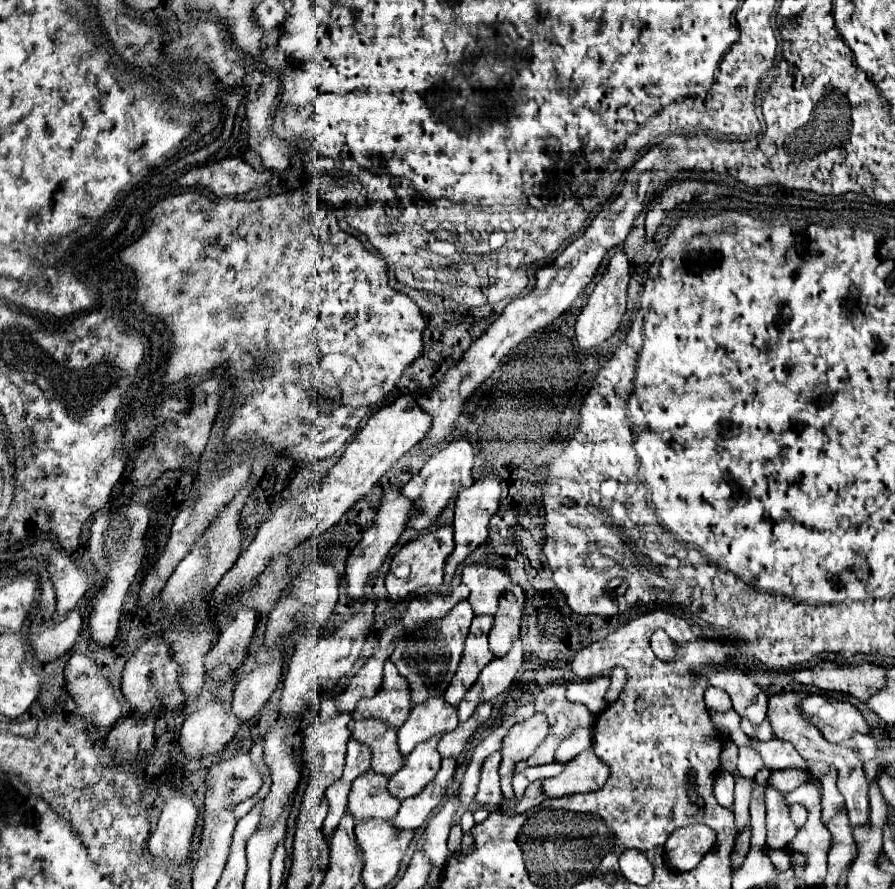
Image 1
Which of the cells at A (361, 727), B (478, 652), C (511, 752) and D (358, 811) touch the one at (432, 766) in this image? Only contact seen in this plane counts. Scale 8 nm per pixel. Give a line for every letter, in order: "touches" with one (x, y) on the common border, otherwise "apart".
A: touches (400, 768)
B: apart
C: apart
D: touches (390, 792)

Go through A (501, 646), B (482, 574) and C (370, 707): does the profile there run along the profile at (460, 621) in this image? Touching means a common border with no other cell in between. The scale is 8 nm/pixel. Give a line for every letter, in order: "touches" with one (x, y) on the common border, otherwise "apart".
A: apart
B: touches (471, 607)
C: touches (404, 677)

